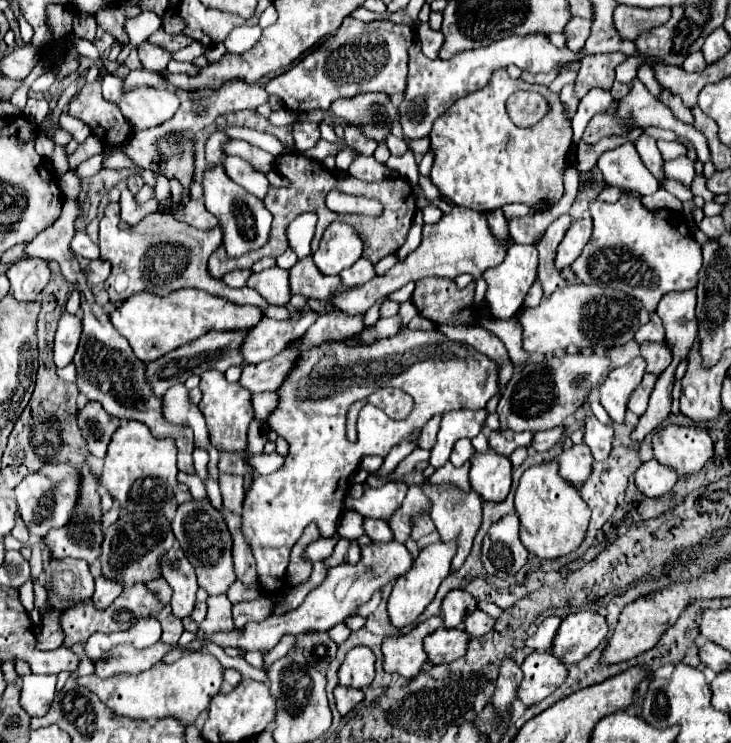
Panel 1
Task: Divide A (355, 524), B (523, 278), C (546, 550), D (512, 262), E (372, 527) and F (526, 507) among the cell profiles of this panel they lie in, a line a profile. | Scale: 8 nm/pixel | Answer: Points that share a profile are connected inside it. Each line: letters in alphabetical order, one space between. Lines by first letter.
A
B D
C F
E

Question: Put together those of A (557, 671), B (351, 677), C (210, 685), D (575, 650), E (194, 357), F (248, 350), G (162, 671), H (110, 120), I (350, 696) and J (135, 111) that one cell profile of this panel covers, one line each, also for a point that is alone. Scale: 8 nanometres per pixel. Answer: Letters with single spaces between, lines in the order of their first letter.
A
B
C G
D
E
F
H
I
J

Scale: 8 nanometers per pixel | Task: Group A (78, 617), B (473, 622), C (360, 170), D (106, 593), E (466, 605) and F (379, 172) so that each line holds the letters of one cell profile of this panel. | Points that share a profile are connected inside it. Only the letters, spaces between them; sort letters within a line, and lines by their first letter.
A
B
C F
D
E

